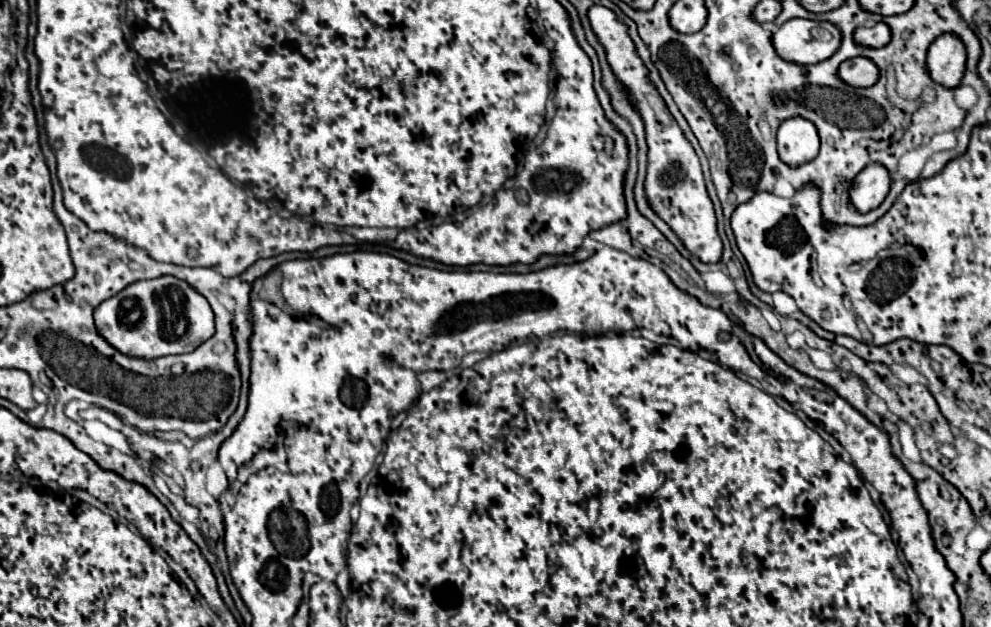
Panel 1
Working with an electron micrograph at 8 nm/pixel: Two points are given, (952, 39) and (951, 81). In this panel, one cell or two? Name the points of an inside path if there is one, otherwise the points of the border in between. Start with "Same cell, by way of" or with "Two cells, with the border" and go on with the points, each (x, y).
Same cell, by way of (951, 69)

